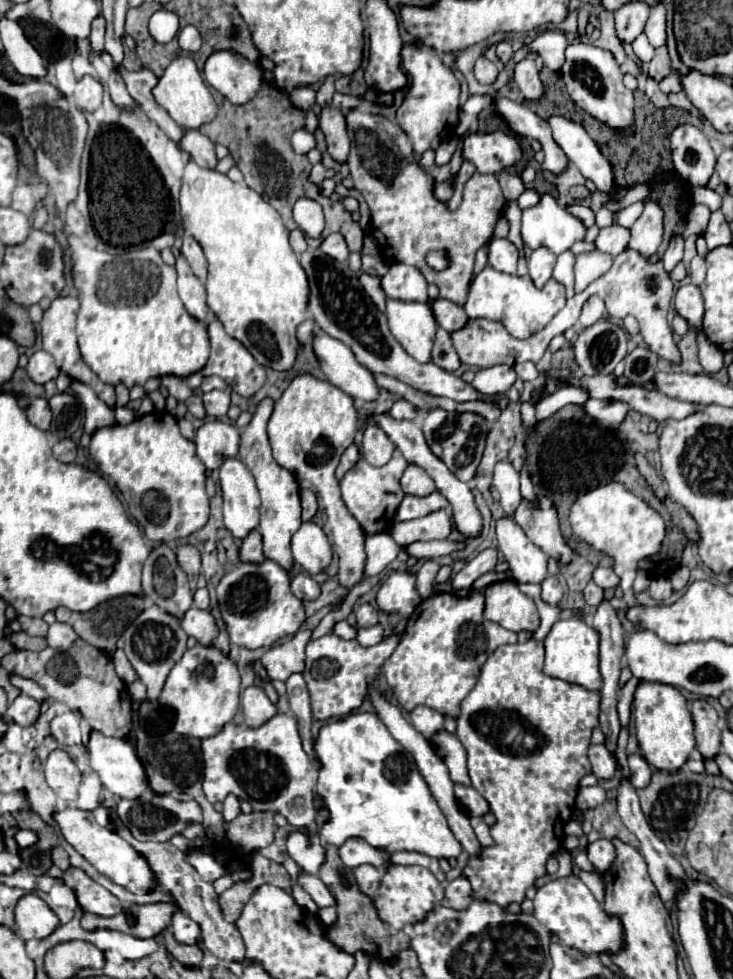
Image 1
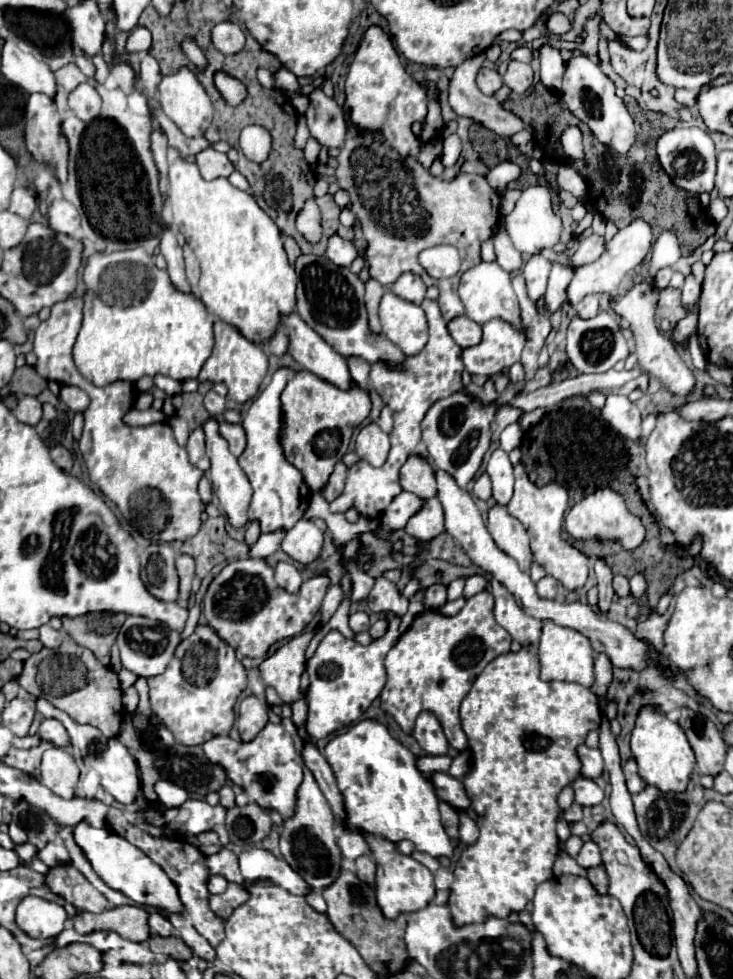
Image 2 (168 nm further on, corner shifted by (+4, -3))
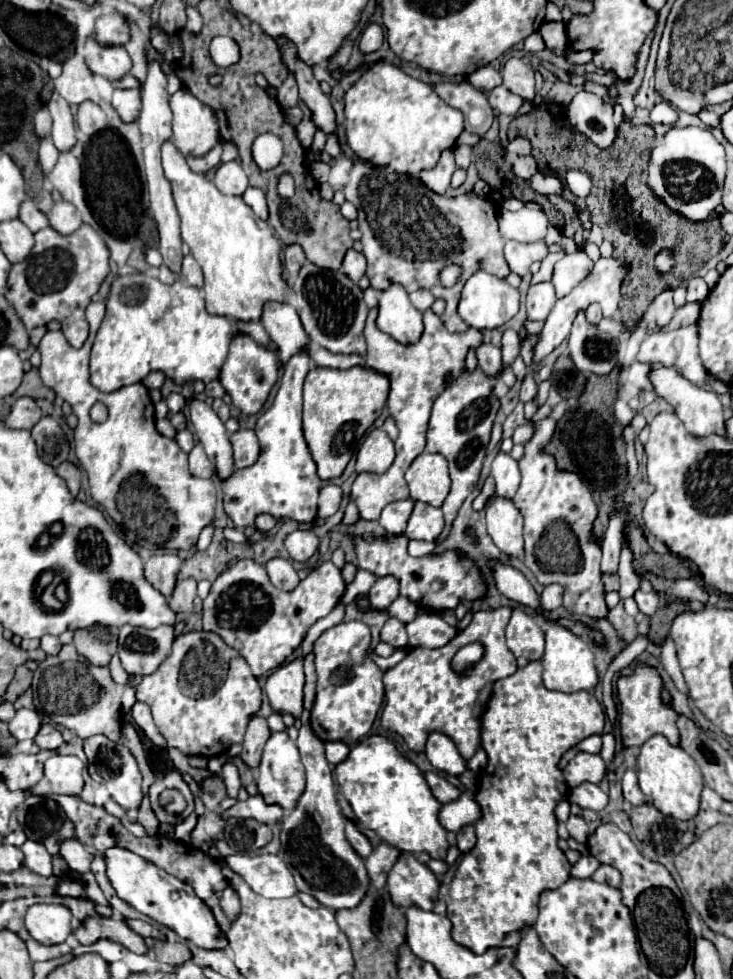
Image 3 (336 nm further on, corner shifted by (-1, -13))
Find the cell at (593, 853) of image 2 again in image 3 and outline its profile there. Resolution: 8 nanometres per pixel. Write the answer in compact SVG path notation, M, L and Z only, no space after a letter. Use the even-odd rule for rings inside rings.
M581 856L577 864L571 866L571 876L573 878L591 878L591 874L601 866L601 862L597 858L589 856Z

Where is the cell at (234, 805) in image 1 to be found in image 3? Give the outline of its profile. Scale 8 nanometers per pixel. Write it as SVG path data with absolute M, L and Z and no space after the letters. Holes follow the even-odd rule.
M227 762L227 764L223 766L223 770L221 770L221 776L223 776L225 786L227 786L227 796L229 796L229 798L237 798L237 792L239 792L239 788L241 788L237 768Z

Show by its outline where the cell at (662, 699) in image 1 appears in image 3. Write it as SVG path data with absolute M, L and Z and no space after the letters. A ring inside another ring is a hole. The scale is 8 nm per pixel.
M661 734L651 736L639 748L637 774L639 774L639 786L643 794L653 802L657 810L679 820L689 820L697 814L703 776L701 776L701 770L697 768L697 762L681 746L669 744L669 740Z

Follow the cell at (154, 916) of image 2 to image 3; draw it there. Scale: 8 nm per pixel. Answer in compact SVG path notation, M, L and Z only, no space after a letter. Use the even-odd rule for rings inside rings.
M127 920L129 922L129 926L137 932L137 934L141 934L143 938L157 938L157 940L163 940L165 936L155 928L155 926L151 926L149 922L143 922L143 920Z

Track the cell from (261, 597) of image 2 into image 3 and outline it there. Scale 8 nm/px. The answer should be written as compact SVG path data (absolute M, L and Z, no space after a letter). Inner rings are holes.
M239 560L237 564L233 564L233 568L225 570L213 582L209 596L203 600L203 630L219 634L225 640L225 644L235 648L247 660L253 674L261 676L269 670L279 668L285 662L285 658L291 656L295 648L299 648L299 644L307 636L307 630L339 604L343 592L345 592L345 582L341 578L341 570L335 568L333 562L321 564L305 580L301 580L301 584L295 590L283 592L271 584L269 574L261 564L257 564L255 560Z

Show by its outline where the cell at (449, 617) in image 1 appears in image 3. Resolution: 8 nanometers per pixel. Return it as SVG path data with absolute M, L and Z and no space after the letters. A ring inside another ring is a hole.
M501 606L495 610L479 610L473 614L471 624L465 630L459 630L449 644L433 650L421 646L409 650L407 656L383 676L387 694L385 708L381 714L381 726L403 736L407 746L415 752L425 750L425 740L429 732L443 732L457 744L459 754L469 760L481 744L479 714L485 708L485 700L491 694L493 682L517 670L515 656L505 644L505 628L509 618L509 606ZM471 642L479 642L483 646L481 660L477 660L477 664L471 664L463 672L455 672L451 666L453 656L459 648Z

